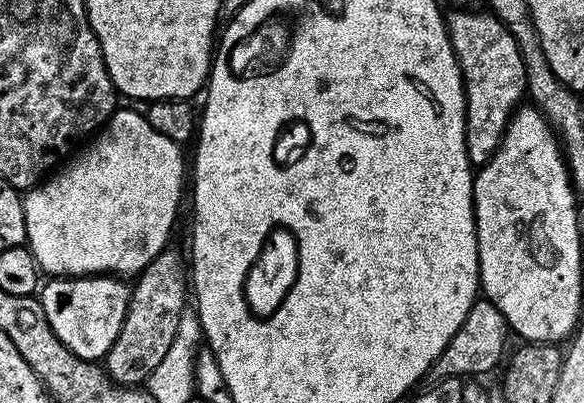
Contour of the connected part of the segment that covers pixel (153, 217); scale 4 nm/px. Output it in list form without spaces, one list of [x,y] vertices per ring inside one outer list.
[[[114,110],[108,123],[92,136],[91,142],[85,145],[90,147],[82,146],[60,170],[24,192],[27,247],[38,268],[44,274],[46,271],[46,276],[116,273],[125,277],[132,267],[141,269],[151,262],[170,242],[169,230],[177,219],[181,186],[187,183],[186,156],[185,159],[181,156],[182,148],[178,144],[151,129],[148,118],[142,112],[140,115],[137,111],[121,110]]]

